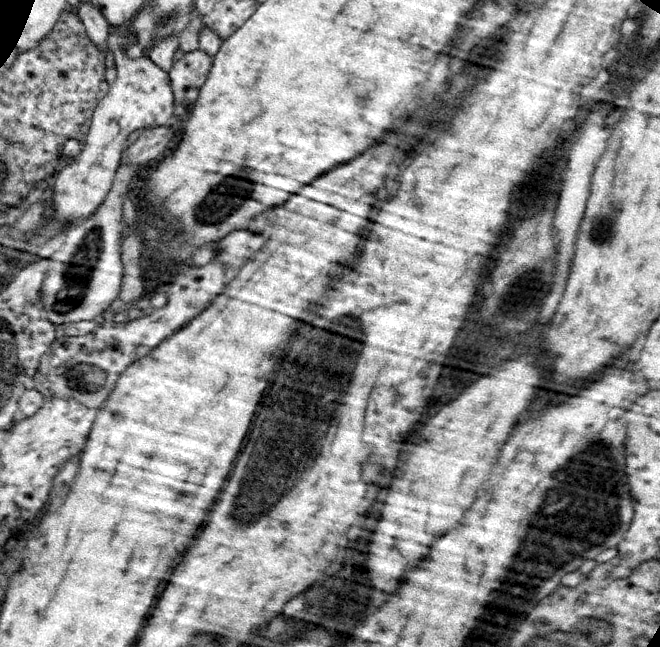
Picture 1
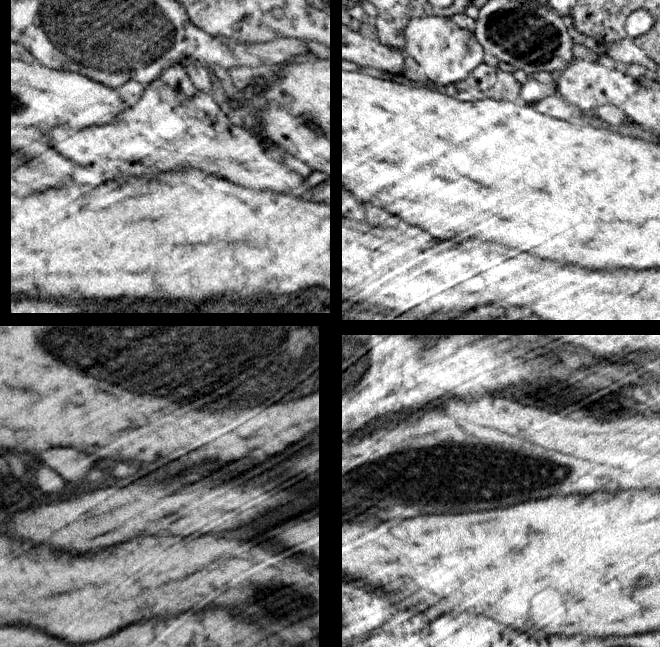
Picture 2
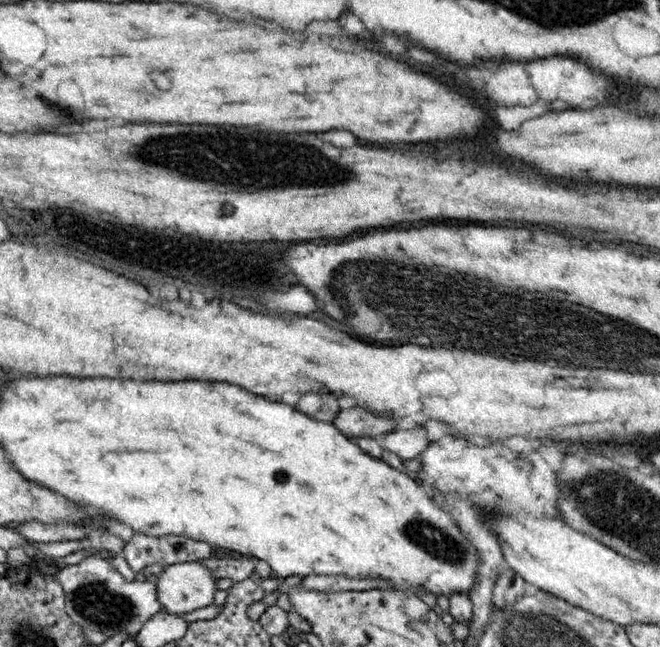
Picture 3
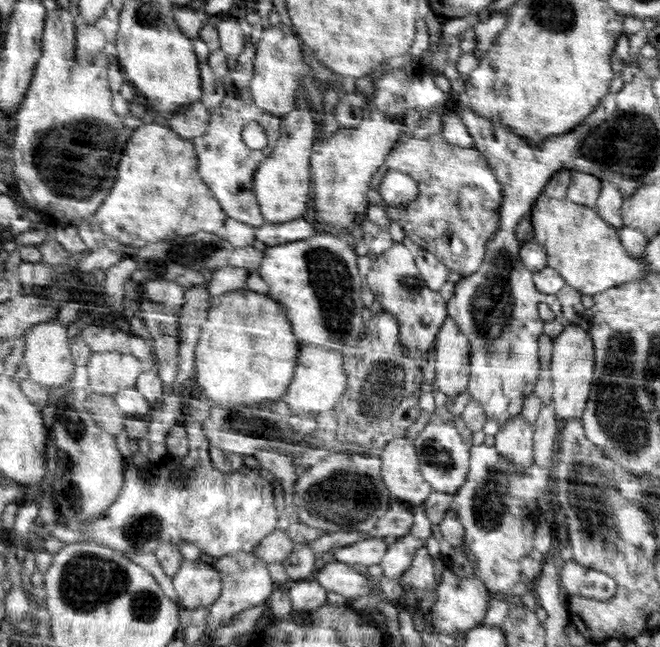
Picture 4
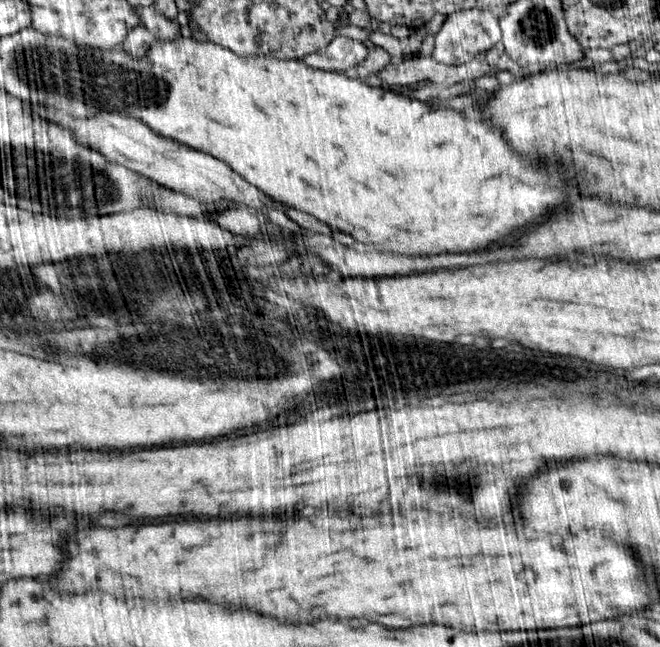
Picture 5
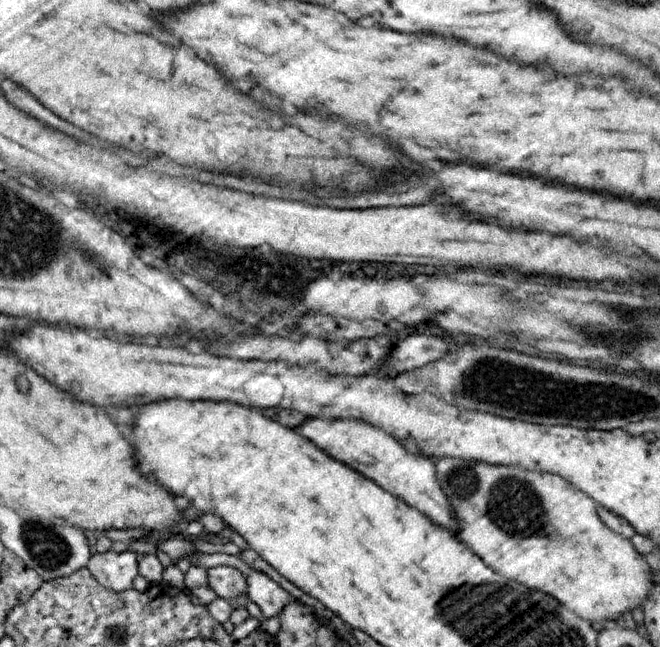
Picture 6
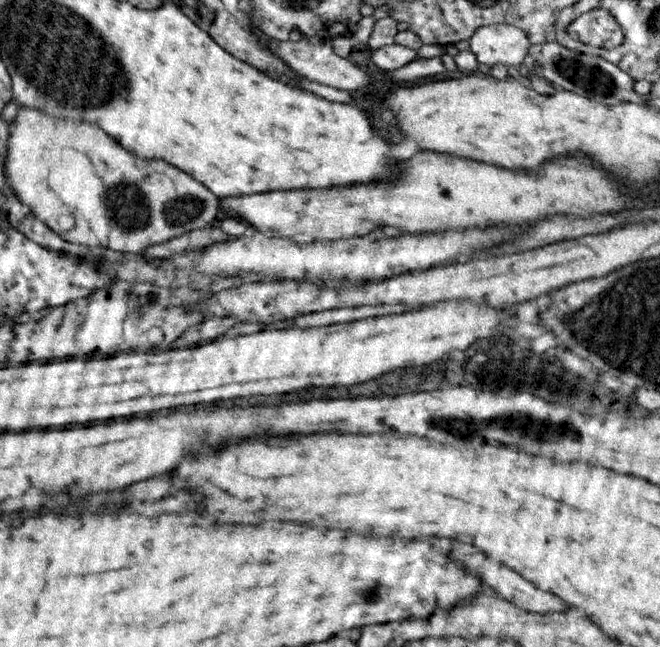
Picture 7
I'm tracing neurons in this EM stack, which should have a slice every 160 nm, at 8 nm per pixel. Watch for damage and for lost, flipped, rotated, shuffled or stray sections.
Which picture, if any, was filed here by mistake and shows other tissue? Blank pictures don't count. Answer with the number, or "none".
4

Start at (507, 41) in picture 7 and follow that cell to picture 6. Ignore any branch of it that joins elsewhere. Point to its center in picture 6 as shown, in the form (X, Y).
(117, 570)

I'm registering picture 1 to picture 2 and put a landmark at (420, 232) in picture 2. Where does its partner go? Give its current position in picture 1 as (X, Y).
(291, 218)

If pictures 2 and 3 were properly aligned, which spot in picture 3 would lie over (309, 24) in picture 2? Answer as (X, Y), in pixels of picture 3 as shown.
(332, 608)

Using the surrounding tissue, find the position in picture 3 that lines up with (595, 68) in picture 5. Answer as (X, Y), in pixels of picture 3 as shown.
(35, 542)

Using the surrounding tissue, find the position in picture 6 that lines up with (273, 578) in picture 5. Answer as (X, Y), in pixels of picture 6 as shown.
(449, 104)

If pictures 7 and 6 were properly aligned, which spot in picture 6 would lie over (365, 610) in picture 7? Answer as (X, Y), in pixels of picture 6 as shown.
(368, 39)

